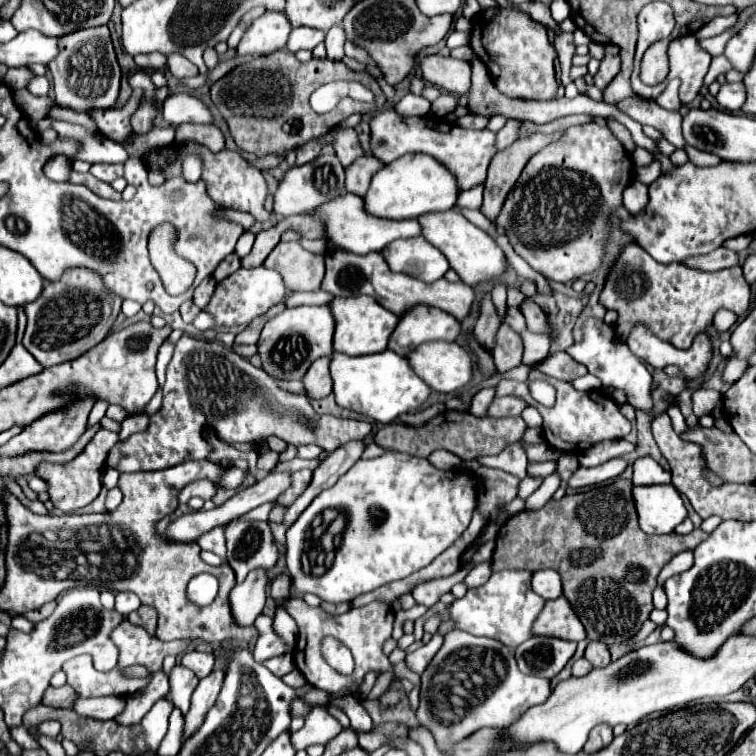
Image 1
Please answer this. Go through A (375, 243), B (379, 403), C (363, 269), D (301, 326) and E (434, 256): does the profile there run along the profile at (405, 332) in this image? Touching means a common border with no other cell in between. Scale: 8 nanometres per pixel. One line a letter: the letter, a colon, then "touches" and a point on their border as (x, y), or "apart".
A: apart
B: touches (396, 353)
C: touches (432, 306)
D: apart
E: apart

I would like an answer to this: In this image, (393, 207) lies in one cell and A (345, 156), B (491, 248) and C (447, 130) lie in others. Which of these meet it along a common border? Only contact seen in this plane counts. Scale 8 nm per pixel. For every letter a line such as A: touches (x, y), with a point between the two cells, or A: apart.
A: apart
B: touches (434, 211)
C: touches (435, 159)

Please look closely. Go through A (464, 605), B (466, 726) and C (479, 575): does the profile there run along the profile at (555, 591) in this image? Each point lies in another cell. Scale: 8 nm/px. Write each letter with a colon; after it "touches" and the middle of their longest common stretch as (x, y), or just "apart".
A: touches (535, 591)
B: apart
C: apart

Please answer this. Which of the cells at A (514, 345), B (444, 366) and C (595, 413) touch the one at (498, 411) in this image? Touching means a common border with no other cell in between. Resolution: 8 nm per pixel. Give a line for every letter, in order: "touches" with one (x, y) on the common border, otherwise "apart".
A: apart
B: apart
C: touches (513, 395)

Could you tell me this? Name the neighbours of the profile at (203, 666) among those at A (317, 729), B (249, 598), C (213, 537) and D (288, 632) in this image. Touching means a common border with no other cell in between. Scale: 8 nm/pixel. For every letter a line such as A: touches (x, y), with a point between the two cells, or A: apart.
A: apart
B: apart
C: apart
D: apart

